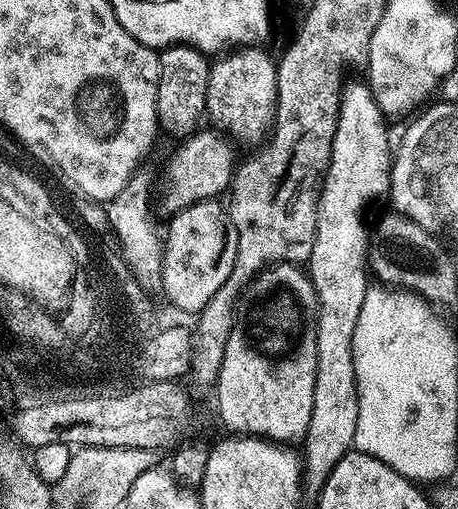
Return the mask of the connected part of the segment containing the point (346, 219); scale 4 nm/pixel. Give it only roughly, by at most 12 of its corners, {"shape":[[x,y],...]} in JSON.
{"shape":[[345,81],[306,273],[320,305],[304,485],[354,446],[354,328],[370,289],[364,209],[393,143]]}

